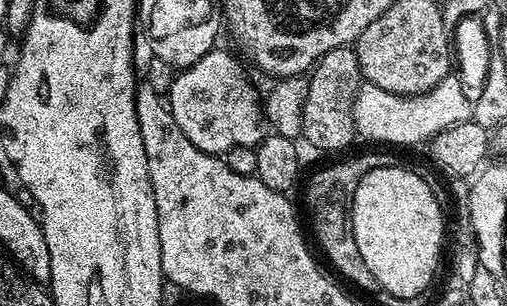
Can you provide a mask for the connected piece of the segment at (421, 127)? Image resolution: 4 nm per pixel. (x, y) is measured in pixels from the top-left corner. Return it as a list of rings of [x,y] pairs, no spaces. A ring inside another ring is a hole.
[[[449,75],[441,79],[441,83],[437,83],[437,87],[433,87],[428,93],[412,97],[402,97],[396,93],[381,91],[381,87],[376,85],[363,83],[360,84],[353,103],[355,132],[360,138],[380,141],[383,145],[399,145],[402,141],[407,145],[419,145],[422,141],[430,142],[439,133],[454,125],[472,120],[467,116],[467,106],[470,104],[458,75]],[[430,101],[435,106],[427,105]],[[447,101],[451,101],[451,105],[447,105]]]

